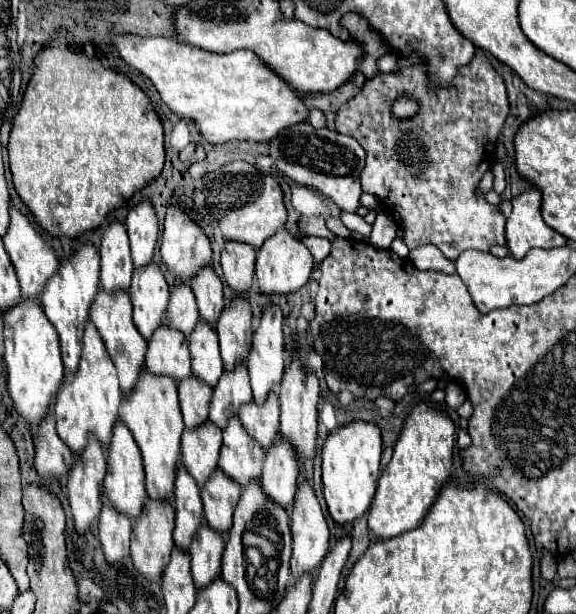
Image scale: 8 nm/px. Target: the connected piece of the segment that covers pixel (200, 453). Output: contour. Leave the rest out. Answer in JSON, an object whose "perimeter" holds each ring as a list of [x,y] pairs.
{"perimeter":[[[203,424],[195,430],[185,430],[181,438],[181,462],[187,472],[193,476],[199,488],[207,484],[207,480],[217,470],[217,460],[221,452],[221,432],[211,424]]]}

